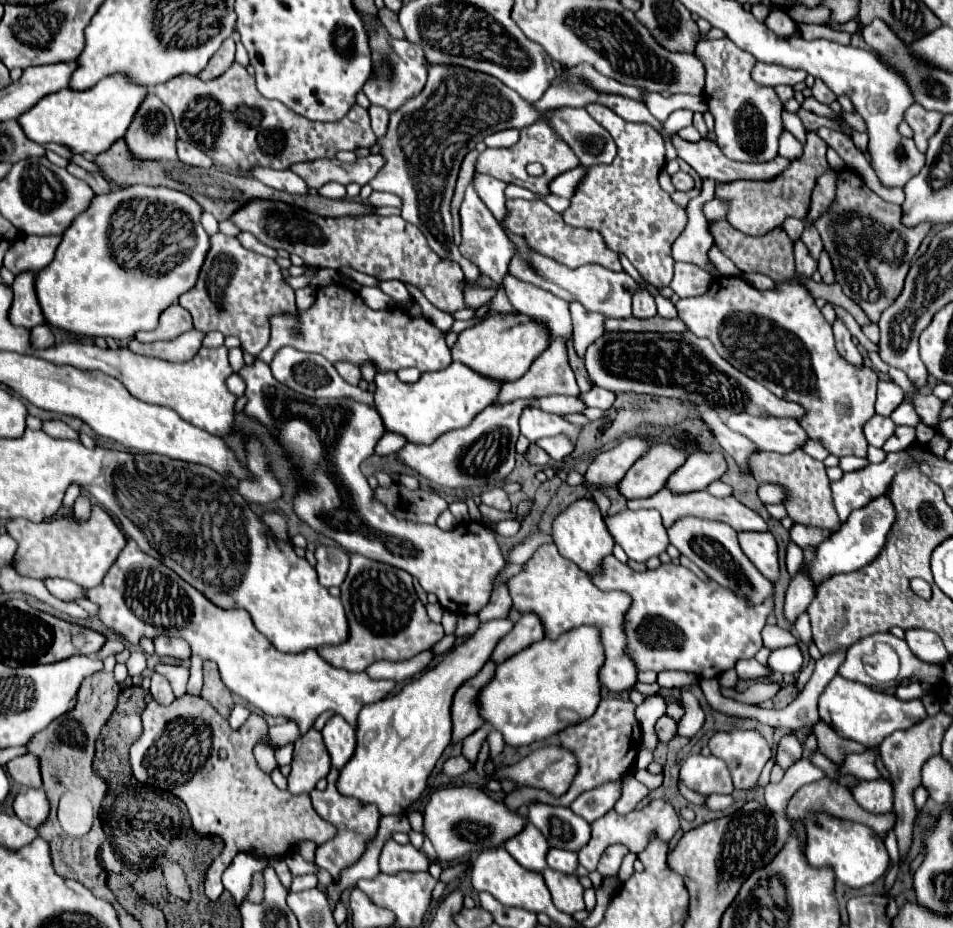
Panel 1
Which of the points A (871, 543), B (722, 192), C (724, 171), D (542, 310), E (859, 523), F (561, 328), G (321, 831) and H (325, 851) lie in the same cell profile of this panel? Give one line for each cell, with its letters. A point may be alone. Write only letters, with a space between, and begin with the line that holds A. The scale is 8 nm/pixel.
A E
B
C
D F
G
H

